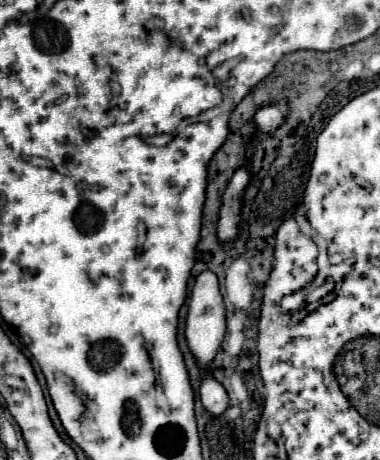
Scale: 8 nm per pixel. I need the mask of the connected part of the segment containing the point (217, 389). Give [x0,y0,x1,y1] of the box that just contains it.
[199,377,229,417]

